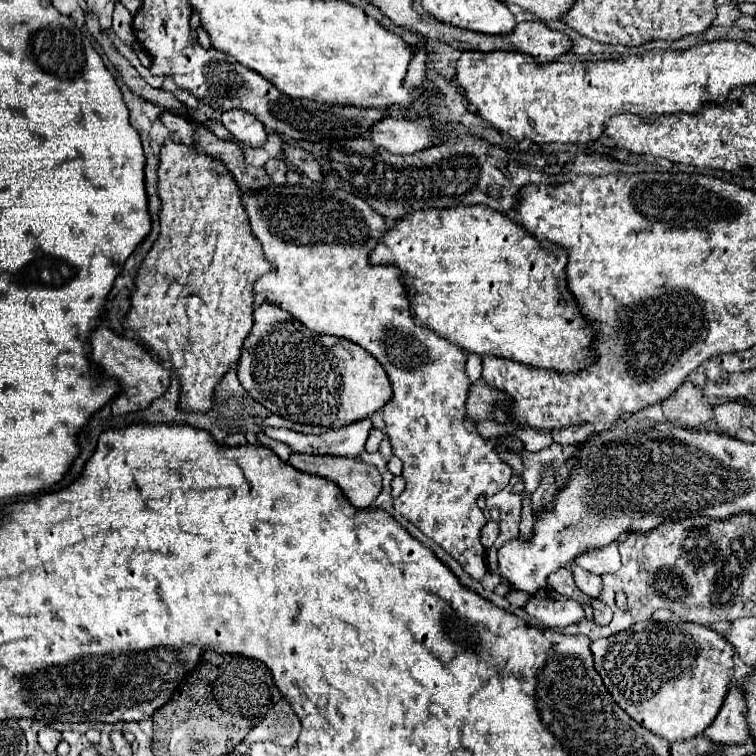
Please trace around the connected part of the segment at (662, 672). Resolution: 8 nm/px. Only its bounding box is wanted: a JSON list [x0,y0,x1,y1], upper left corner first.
[591,619,733,743]

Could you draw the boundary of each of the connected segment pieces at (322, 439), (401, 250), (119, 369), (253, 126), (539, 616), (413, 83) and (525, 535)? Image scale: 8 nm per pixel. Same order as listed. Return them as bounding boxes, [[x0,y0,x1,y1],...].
[[265,417,373,458],[371,205,595,373],[91,327,171,415],[221,109,267,147],[523,589,583,627],[403,41,427,89],[519,495,535,540]]

